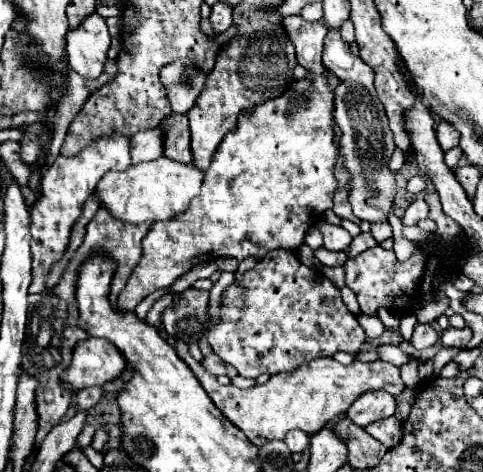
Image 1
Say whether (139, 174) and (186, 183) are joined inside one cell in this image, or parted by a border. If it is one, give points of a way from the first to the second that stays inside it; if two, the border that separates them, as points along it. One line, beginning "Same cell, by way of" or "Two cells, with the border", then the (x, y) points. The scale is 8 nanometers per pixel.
Same cell, by way of (163, 183)

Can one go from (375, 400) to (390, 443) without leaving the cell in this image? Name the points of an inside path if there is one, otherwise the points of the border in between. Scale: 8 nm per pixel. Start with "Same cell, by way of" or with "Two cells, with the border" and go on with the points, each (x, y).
Two cells, with the border (365, 428), (368, 425), (371, 425), (372, 423), (376, 423), (376, 421), (381, 421), (382, 419), (387, 419), (388, 417), (394, 416)

